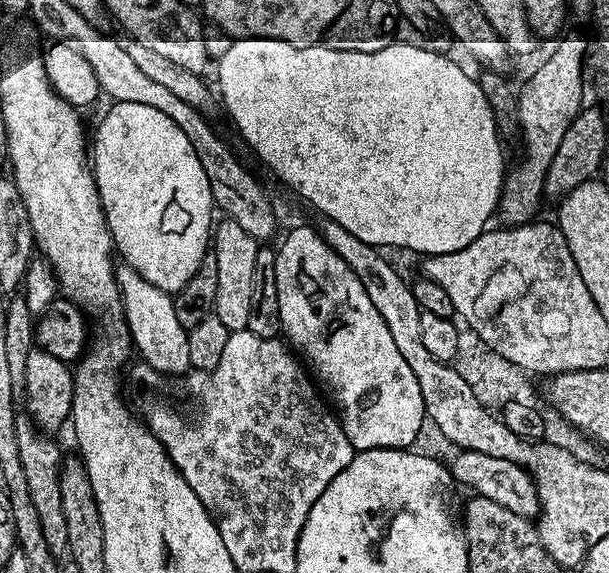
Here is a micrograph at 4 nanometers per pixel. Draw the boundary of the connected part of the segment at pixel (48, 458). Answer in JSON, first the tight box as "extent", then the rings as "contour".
{"extent":[16,416,67,555],"contour":[[[17,416],[16,435],[18,437],[18,459],[22,459],[22,472],[26,475],[26,491],[30,491],[30,503],[34,503],[34,511],[38,511],[38,527],[42,527],[42,536],[46,539],[46,547],[55,555],[67,550],[67,533],[65,514],[62,511],[62,496],[59,491],[59,477],[62,454],[52,442],[51,436],[37,430],[31,417]]]}

